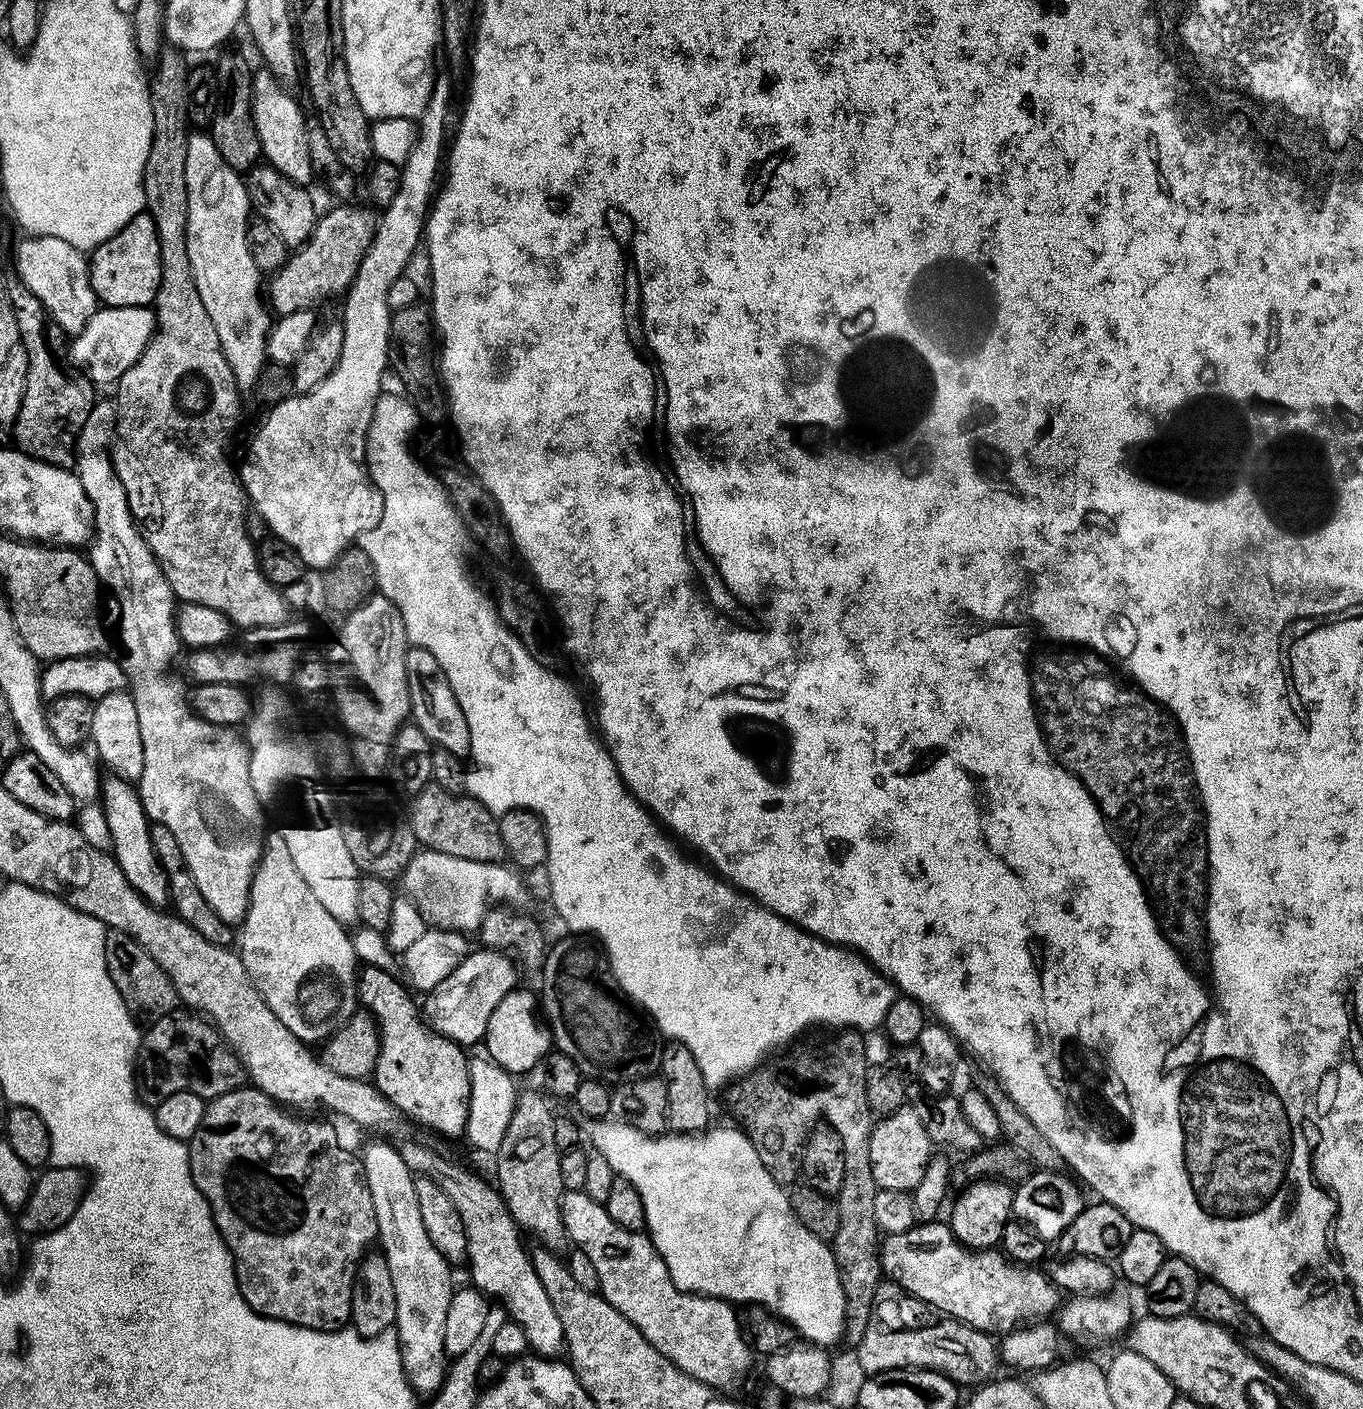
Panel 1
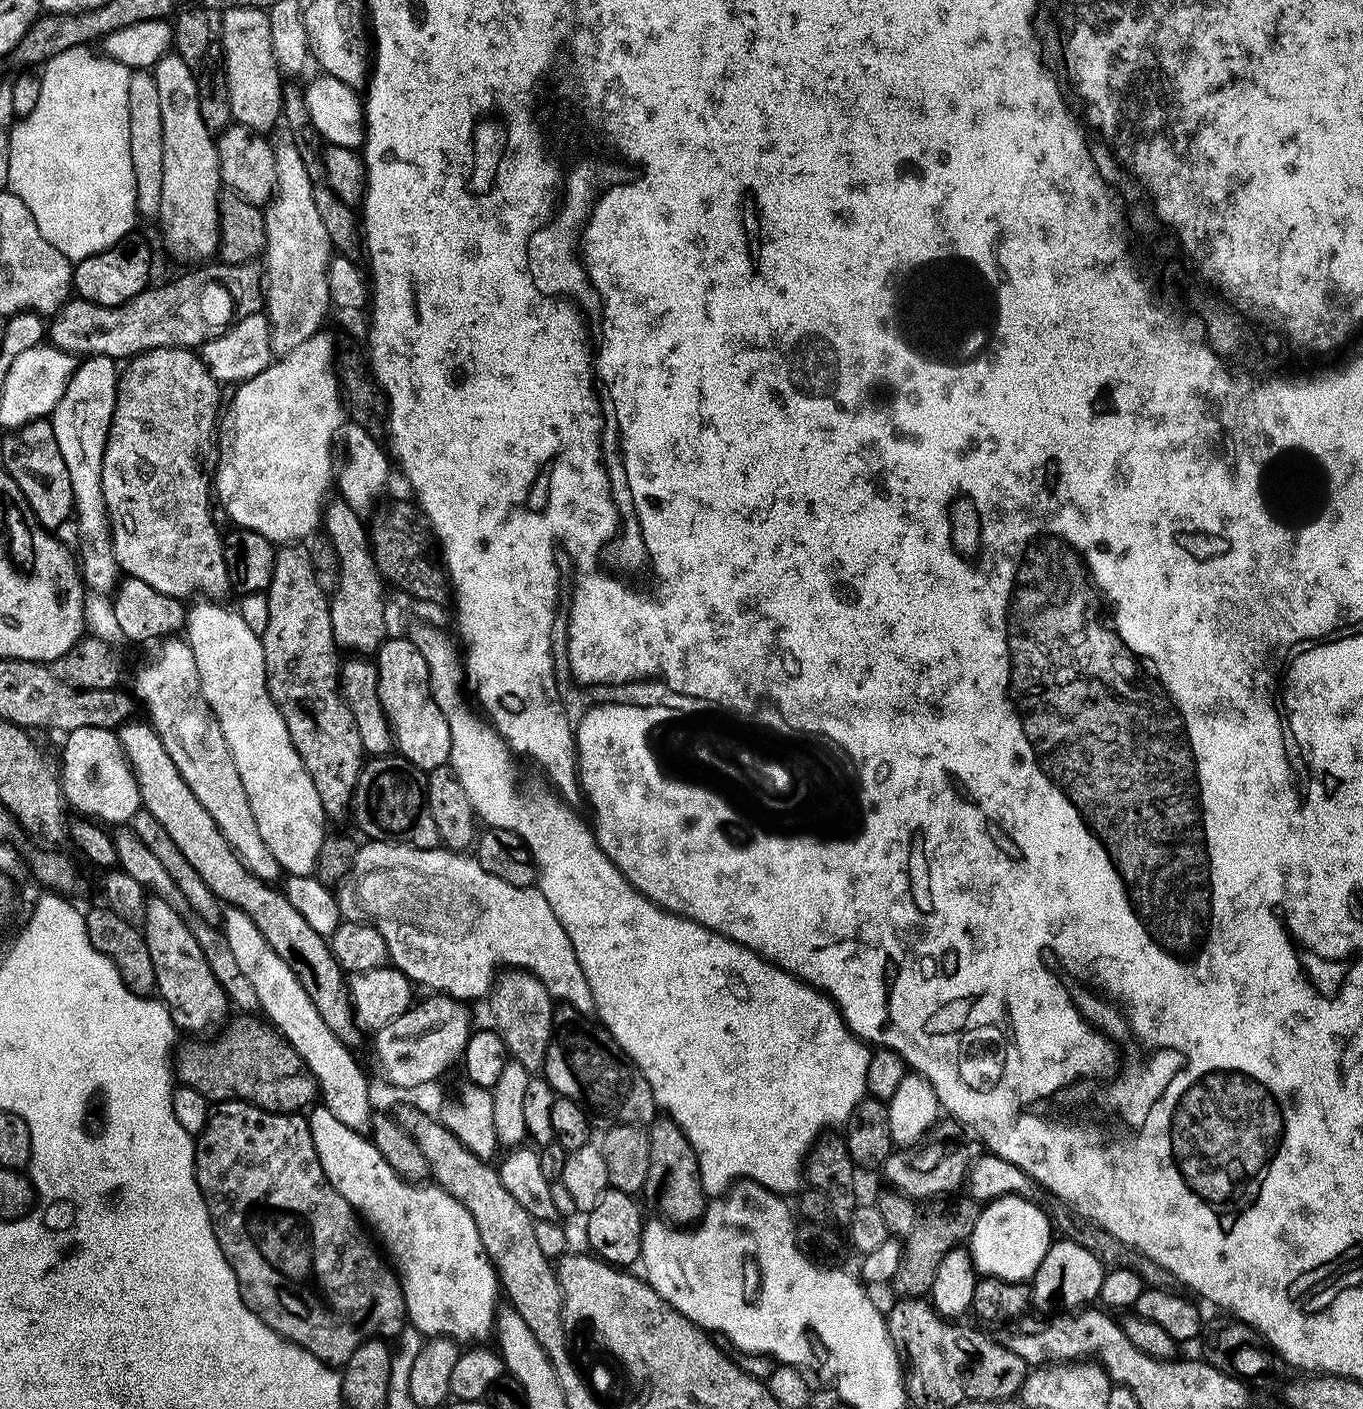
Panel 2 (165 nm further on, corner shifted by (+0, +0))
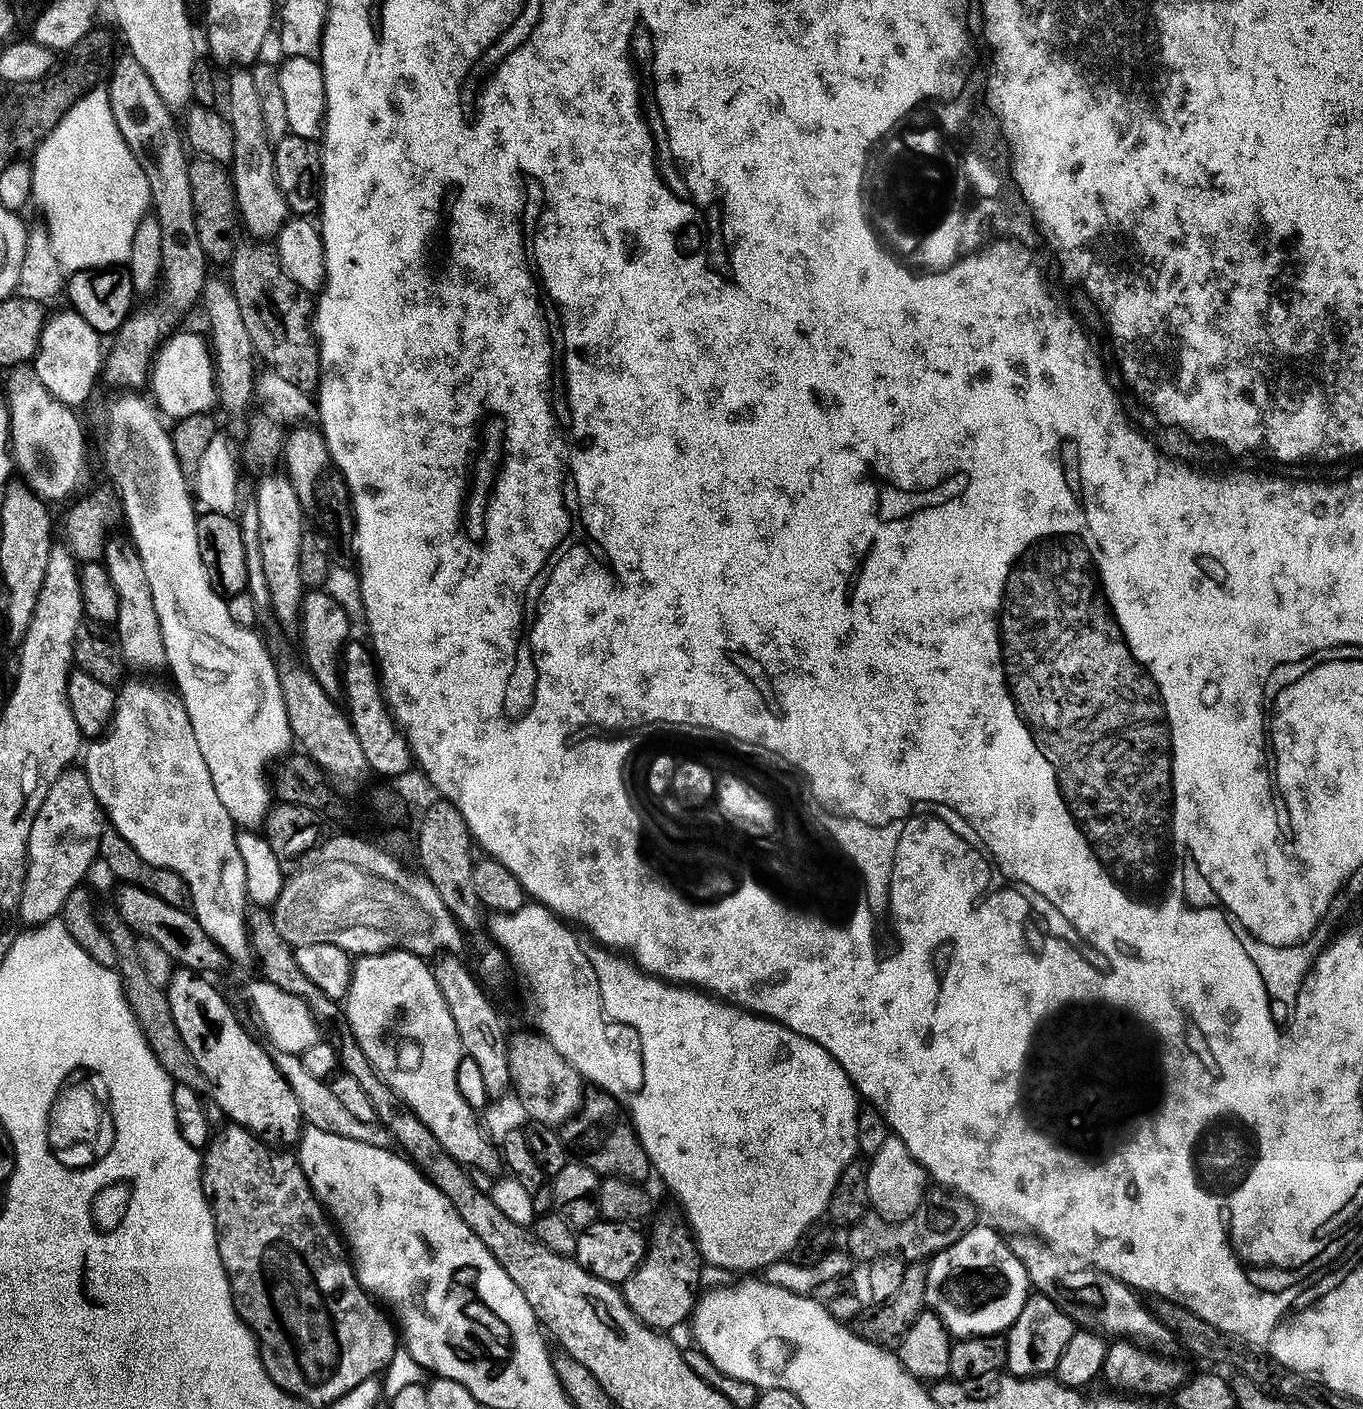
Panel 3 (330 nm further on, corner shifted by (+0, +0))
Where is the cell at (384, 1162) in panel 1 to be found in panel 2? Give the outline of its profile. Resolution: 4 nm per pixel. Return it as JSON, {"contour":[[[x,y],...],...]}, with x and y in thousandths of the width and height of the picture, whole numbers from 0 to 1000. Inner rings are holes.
{"contour":[[[169,643],[165,644],[163,647],[164,653],[163,663],[166,666],[172,681],[175,682],[175,688],[178,688],[178,691],[183,696],[183,700],[186,700],[186,705],[189,705],[190,718],[219,748],[224,759],[232,766],[233,778],[237,786],[241,786],[242,791],[245,791],[245,793],[248,793],[248,796],[251,796],[251,799],[257,799],[257,802],[266,804],[272,798],[274,787],[273,787],[273,781],[270,779],[270,767],[267,764],[263,754],[258,750],[259,744],[256,742],[252,741],[242,731],[242,728],[239,728],[239,725],[236,725],[236,720],[233,720],[227,705],[225,705],[225,703],[222,703],[222,697],[219,697],[216,688],[213,688],[213,686],[210,686],[210,683],[207,683],[207,680],[204,680],[204,677],[201,677],[201,671],[198,671],[198,669],[195,669],[195,666],[192,666],[192,660],[189,660],[189,657],[186,657],[186,654],[183,654],[183,652],[180,649],[178,649],[178,646]]]}

